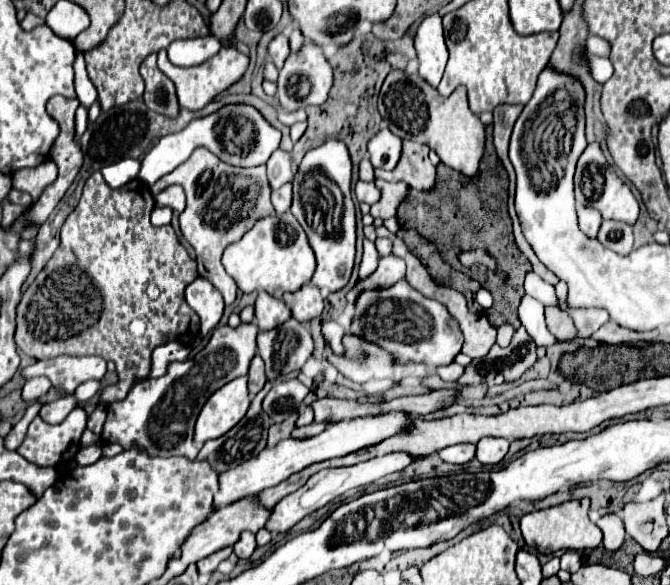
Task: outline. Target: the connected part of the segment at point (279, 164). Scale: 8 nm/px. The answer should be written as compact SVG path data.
M276 150L270 156L270 160L266 162L266 168L268 168L268 182L270 182L272 190L278 190L282 184L290 182L294 176L290 154L282 152L282 150Z

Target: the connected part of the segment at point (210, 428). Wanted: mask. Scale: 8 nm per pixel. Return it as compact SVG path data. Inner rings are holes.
M240 376L224 384L220 390L216 390L206 400L196 420L196 430L194 430L194 444L198 448L202 448L206 440L226 434L230 428L234 428L244 418L250 406L246 382L248 378Z

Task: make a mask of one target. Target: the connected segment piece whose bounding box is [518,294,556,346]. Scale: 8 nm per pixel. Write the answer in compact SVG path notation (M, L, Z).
M524 294L518 306L518 316L520 316L520 322L526 326L528 334L532 336L532 340L536 342L536 346L556 344L556 338L548 332L544 322L544 306L538 300Z

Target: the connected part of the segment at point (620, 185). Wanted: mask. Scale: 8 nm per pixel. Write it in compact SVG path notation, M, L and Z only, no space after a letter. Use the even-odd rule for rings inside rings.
M612 168L604 170L604 188L598 200L590 202L604 220L618 220L634 224L638 218L638 202L632 196L630 188L616 176Z

